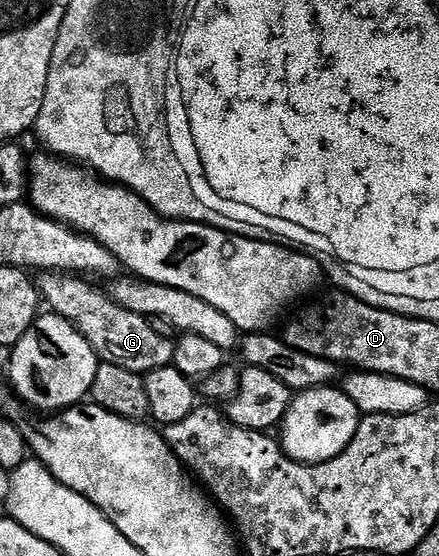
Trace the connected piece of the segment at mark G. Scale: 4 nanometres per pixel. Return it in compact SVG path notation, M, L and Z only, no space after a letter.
M45 271L36 278L44 304L72 323L81 332L83 339L91 343L101 361L115 363L115 367L142 375L173 364L175 341L172 336L164 337L150 318L141 317L135 311L127 311L127 307L115 303L106 290L104 293L85 281L88 280L60 271Z

